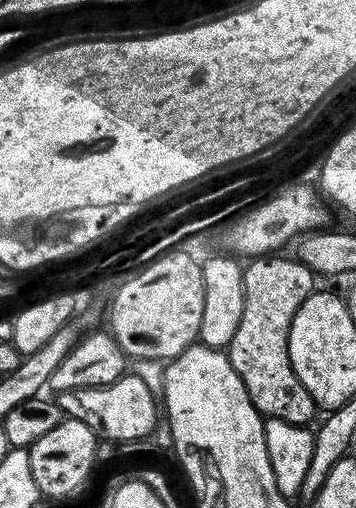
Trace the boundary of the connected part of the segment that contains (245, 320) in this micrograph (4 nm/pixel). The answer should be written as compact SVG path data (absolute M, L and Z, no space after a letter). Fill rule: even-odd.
M250 306L239 321L235 337L231 337L227 354L235 373L239 373L247 389L247 397L251 397L262 417L287 421L296 427L312 424L313 414L318 414L319 408L311 393L303 389L299 377L295 377L289 356L289 332L284 318L268 319L263 308Z

